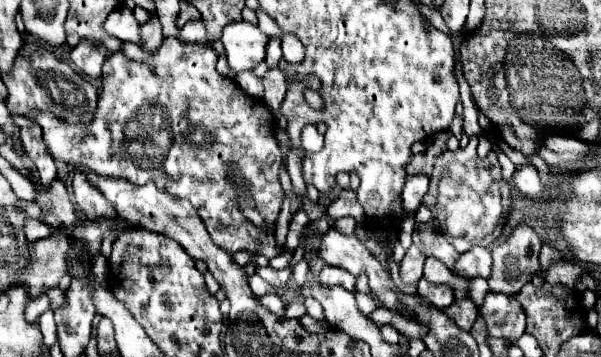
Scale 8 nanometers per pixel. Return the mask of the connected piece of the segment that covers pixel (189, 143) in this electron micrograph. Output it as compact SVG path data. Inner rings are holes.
M174 37L165 38L162 47L154 51L154 55L144 63L130 61L124 53L114 53L104 63L104 89L98 101L96 117L90 125L82 127L78 123L58 121L50 111L34 111L28 115L28 119L36 121L44 129L44 141L56 161L68 165L84 165L102 177L120 177L136 185L154 181L158 189L164 189L174 197L190 199L206 223L212 241L224 251L252 251L274 259L284 253L284 245L272 243L274 225L284 201L284 191L278 181L282 159L278 141L274 137L276 117L264 105L264 101L246 95L234 81L222 77L216 71L216 61L218 53L210 45L184 43ZM232 175L236 177L236 183L250 185L248 195L256 201L256 209L264 217L268 229L236 233L240 227L250 229L254 225L248 225L250 221L244 217L244 213L240 213L240 191L236 189L236 183L230 181Z

